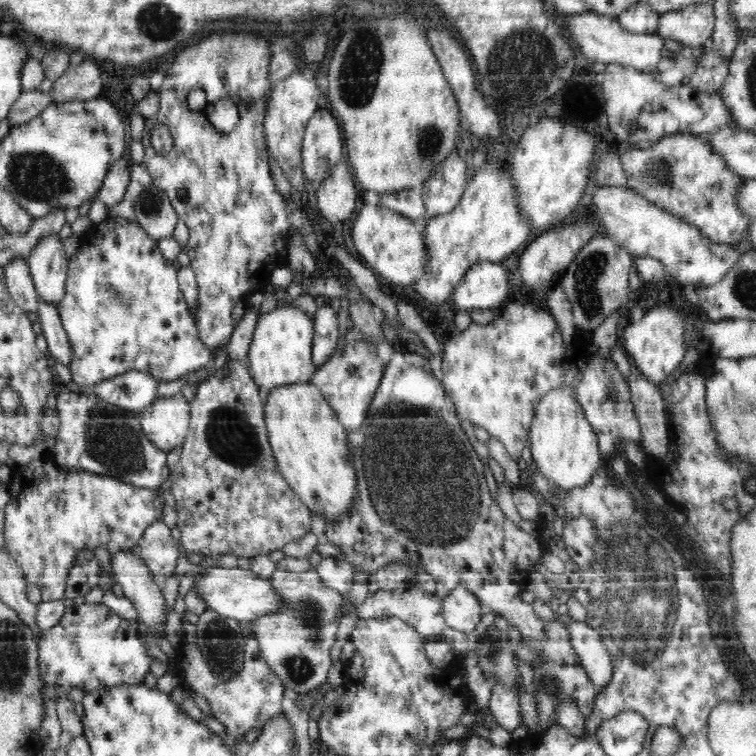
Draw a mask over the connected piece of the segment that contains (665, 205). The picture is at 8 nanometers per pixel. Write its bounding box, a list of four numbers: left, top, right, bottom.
[622,133,752,247]

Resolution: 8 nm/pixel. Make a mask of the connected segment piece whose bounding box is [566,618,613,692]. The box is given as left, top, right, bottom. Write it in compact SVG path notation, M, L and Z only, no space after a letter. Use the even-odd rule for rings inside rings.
M566 619L567 629L572 641L572 649L580 657L580 663L586 669L590 683L598 692L608 684L613 673L612 659L598 628L588 621Z

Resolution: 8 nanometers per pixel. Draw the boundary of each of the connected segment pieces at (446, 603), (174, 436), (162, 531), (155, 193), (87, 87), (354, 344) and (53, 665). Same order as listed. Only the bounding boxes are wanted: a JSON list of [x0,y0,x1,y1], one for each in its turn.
[[442,586,483,637],[136,391,190,453],[130,520,180,580],[134,183,178,241],[50,57,103,104],[310,328,395,432],[37,601,154,692]]

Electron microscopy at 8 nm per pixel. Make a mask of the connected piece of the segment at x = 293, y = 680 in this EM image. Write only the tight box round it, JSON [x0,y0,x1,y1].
[251,568,345,696]

